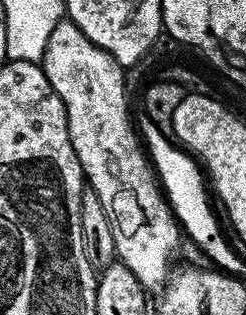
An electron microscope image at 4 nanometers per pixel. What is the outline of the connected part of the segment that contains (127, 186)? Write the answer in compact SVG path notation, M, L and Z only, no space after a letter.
M68 19L61 20L55 31L51 31L51 39L47 39L43 68L51 87L65 104L71 143L81 164L81 172L87 178L88 188L99 195L99 203L103 203L103 211L107 211L107 219L111 219L111 235L115 235L117 260L131 270L146 291L160 290L169 280L169 260L176 255L181 237L183 241L183 233L168 200L163 196L158 175L131 120L131 101L129 105L125 98L126 70L111 54L91 43L91 39L87 39L87 35L79 31L74 21Z

